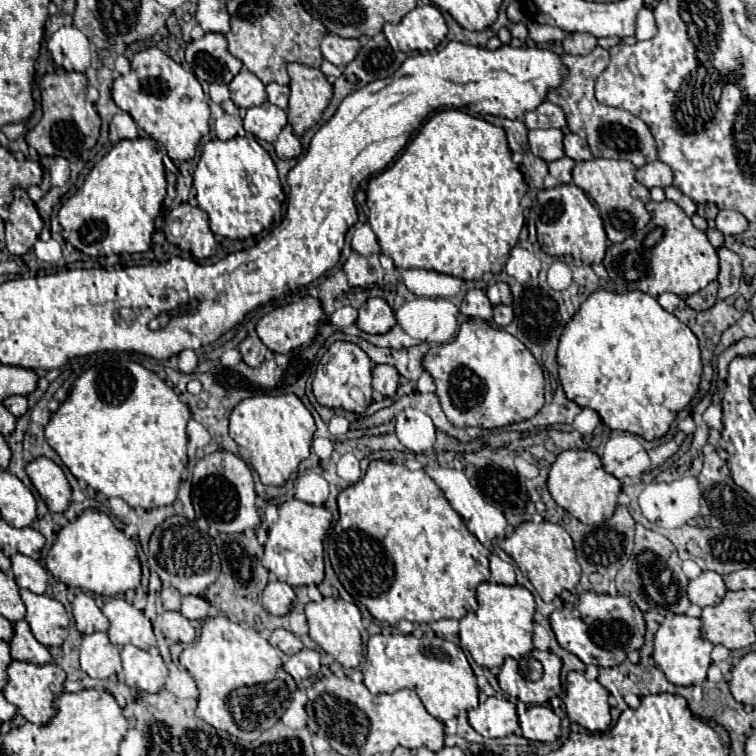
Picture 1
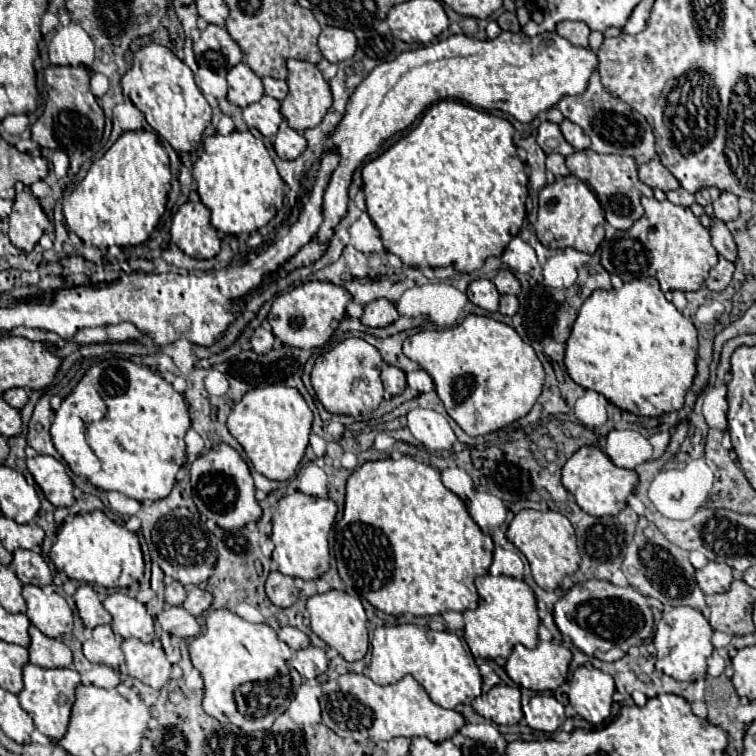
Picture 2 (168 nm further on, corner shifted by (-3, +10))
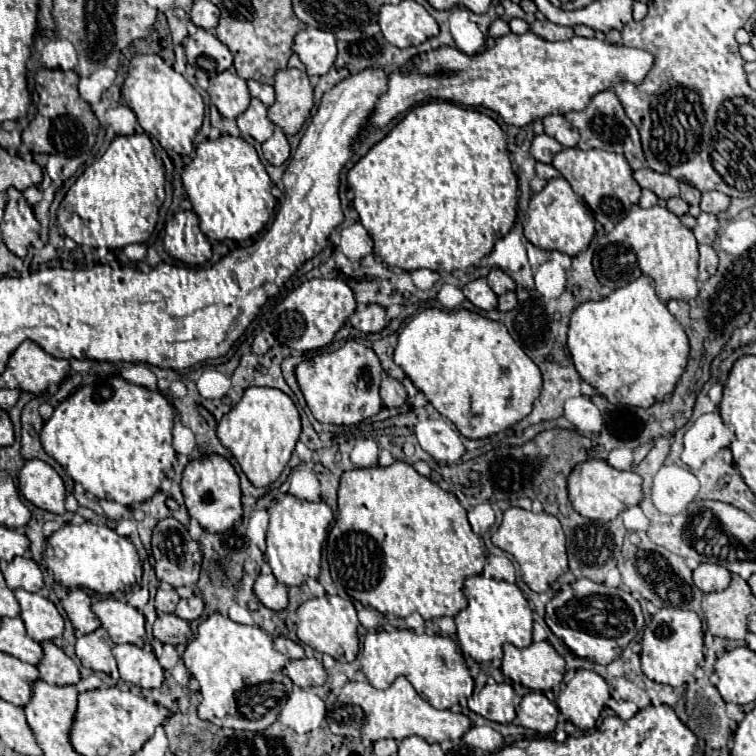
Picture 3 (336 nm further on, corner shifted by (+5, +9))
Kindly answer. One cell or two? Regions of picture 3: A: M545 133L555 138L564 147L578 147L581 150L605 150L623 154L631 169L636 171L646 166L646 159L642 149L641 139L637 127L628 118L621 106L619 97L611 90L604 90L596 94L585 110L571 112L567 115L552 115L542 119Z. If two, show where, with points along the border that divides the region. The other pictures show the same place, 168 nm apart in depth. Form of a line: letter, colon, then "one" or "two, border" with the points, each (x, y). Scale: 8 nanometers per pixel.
A: two, border (563, 117), (579, 135), (576, 143), (577, 146)

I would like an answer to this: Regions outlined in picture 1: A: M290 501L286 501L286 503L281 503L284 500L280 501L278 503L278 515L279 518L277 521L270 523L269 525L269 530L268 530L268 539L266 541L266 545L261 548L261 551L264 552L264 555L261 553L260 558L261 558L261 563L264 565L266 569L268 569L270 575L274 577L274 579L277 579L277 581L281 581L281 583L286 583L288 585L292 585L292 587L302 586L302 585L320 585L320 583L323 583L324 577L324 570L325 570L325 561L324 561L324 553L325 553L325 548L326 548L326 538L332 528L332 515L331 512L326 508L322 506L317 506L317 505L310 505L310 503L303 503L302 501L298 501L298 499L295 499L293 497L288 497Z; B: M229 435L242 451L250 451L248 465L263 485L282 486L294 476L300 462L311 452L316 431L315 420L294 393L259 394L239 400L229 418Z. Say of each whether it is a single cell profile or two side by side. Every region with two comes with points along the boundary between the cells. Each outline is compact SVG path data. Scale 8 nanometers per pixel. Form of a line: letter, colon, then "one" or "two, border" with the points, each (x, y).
A: one
B: one

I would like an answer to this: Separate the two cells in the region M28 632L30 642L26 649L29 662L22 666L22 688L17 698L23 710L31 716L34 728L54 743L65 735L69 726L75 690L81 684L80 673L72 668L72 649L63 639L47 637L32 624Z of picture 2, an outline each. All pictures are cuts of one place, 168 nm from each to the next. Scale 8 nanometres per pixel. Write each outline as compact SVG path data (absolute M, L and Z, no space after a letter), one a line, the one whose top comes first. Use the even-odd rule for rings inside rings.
M32 624L29 627L30 642L27 649L29 662L45 669L72 666L72 649L63 639L47 637Z
M26 662L26 665L22 666L22 688L17 694L19 704L31 716L34 728L52 743L61 739L67 731L71 708L75 703L75 690L80 684L80 673L72 666L45 669L31 662Z

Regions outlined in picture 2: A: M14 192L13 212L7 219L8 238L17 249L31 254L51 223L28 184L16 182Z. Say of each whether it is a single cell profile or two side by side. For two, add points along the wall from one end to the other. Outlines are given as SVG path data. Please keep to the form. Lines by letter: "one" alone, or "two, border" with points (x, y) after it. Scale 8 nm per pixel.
A: one

